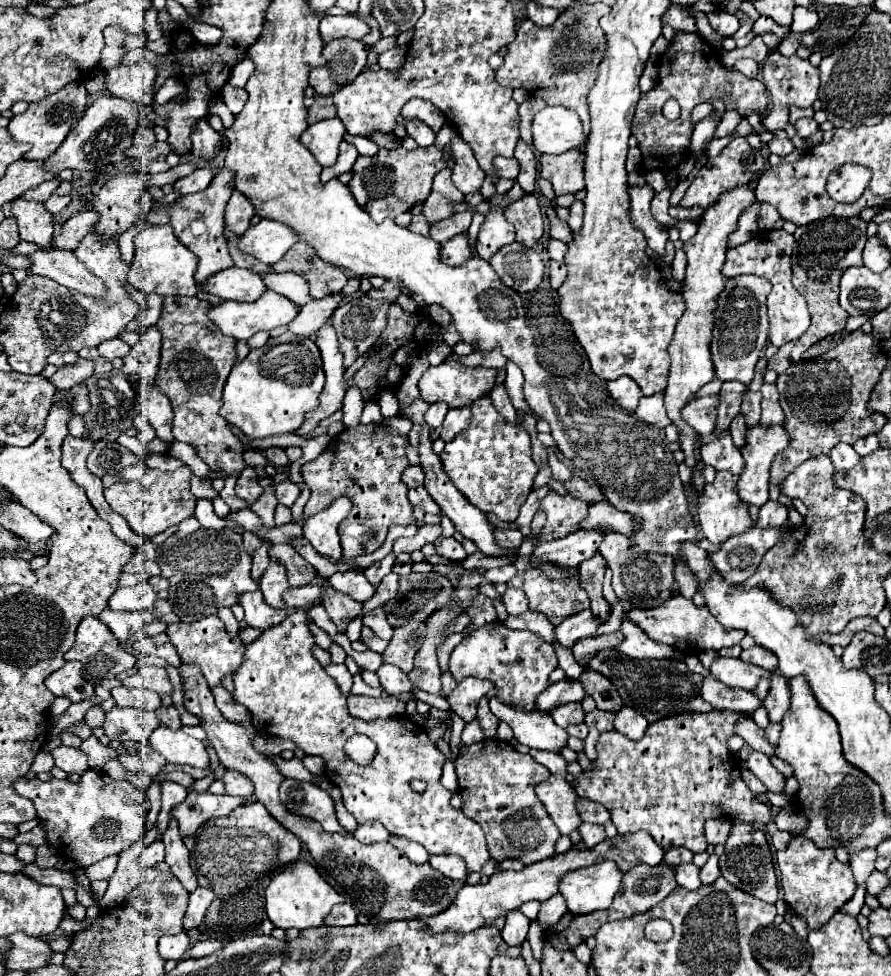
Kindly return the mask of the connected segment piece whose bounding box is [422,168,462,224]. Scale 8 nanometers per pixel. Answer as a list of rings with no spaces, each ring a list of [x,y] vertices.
[[[444,168],[436,178],[434,178],[434,188],[430,192],[430,196],[424,202],[422,214],[434,224],[442,218],[448,218],[454,214],[452,210],[452,202],[460,202],[462,192],[452,184],[452,170]]]

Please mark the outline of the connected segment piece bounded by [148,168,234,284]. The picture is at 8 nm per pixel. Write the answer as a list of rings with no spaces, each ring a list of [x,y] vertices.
[[[222,168],[220,174],[216,174],[210,182],[210,186],[204,192],[198,194],[188,194],[188,196],[180,196],[174,204],[164,204],[158,210],[152,208],[148,212],[148,222],[150,224],[172,224],[176,238],[190,248],[196,256],[198,256],[198,266],[196,266],[196,282],[204,282],[208,276],[226,270],[228,266],[232,266],[232,258],[228,252],[228,240],[224,236],[224,210],[228,204],[228,198],[232,194],[232,172]]]

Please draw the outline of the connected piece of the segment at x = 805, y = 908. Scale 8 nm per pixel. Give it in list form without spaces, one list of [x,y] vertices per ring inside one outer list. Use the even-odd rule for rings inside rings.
[[[794,836],[786,850],[776,854],[780,870],[780,886],[784,890],[782,900],[790,910],[804,918],[808,930],[818,930],[828,922],[852,896],[856,890],[856,880],[852,878],[852,868],[838,862],[834,848],[818,848],[804,836]]]

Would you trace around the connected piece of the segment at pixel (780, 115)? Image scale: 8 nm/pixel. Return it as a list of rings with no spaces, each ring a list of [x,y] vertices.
[[[770,54],[766,58],[766,64],[762,66],[762,82],[766,90],[772,96],[772,110],[762,118],[762,126],[766,130],[780,130],[788,124],[788,108],[810,108],[814,100],[818,98],[818,68],[814,68],[808,60],[800,60],[796,54],[792,58],[784,58],[780,54]]]

